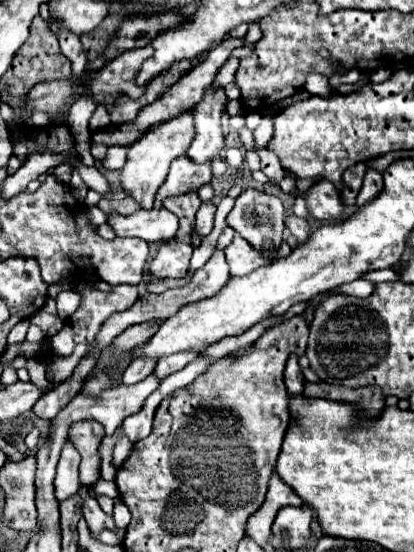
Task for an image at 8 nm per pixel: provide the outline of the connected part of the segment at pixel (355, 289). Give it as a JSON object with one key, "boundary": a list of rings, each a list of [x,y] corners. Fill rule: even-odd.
{"boundary":[[[358,279],[351,283],[347,283],[335,289],[332,289],[330,291],[330,294],[331,296],[336,294],[344,294],[364,298],[368,297],[372,293],[372,291],[374,291],[374,285],[375,284],[370,281]]]}

